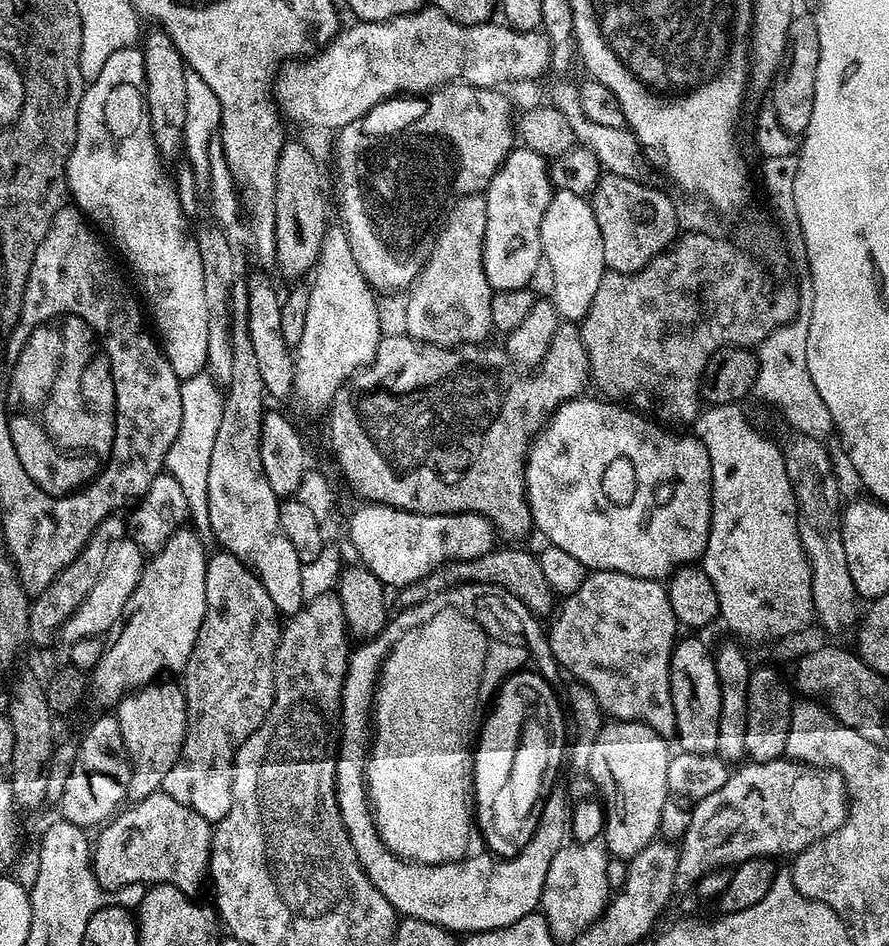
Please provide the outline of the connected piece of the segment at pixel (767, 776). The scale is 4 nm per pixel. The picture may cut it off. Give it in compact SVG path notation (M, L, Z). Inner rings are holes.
M787 758L757 764L744 762L737 768L729 775L726 786L696 801L691 809L688 829L678 844L677 889L691 889L710 870L735 866L756 856L791 857L816 840L834 834L848 817L848 791L842 774L823 772Z

